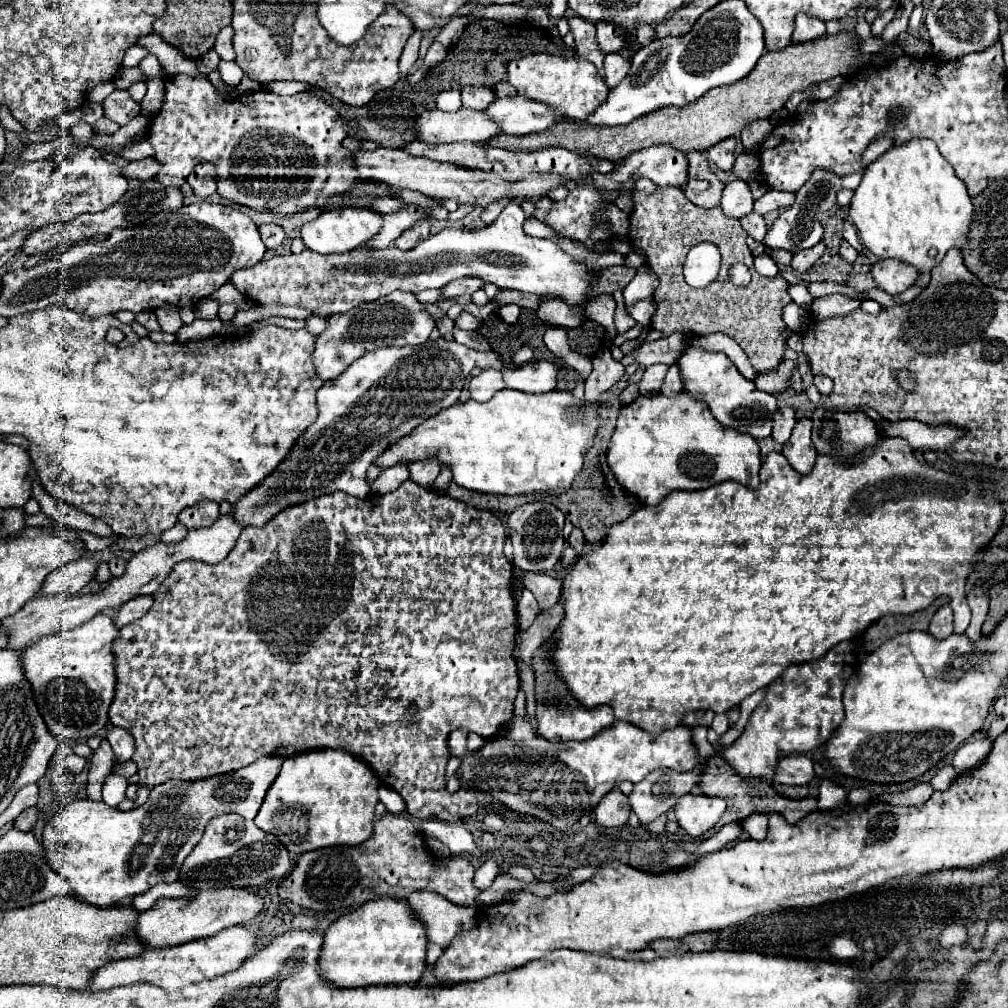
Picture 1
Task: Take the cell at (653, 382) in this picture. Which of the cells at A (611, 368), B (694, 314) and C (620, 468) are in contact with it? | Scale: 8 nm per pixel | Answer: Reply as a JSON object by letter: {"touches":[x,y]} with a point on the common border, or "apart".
{"A":"apart","B":"apart","C":{"touches":[650,395]}}

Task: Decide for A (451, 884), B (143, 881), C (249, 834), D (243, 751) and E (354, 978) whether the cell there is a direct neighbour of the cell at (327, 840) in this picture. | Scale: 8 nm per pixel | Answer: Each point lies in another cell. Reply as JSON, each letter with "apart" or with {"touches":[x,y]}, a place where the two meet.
{"A":{"touches":[342,844]},"B":{"touches":[268,788]},"C":{"touches":[261,828]},"D":{"touches":[343,750]},"E":"apart"}

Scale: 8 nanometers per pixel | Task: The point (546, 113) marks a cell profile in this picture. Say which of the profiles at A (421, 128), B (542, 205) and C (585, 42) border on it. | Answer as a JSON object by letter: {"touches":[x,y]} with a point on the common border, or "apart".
{"A":{"touches":[493,121]},"B":"apart","C":"apart"}

